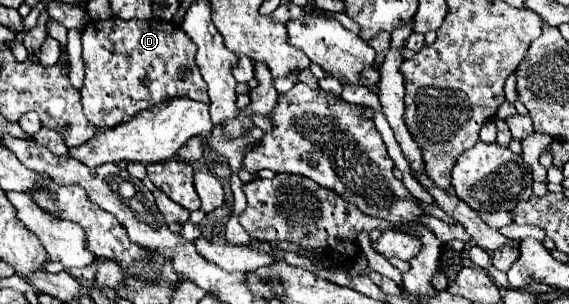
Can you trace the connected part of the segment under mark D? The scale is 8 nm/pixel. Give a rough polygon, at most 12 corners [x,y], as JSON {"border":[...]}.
{"border":[[172,21],[82,29],[84,115],[106,131],[174,97],[208,103]]}

